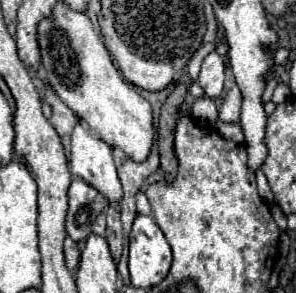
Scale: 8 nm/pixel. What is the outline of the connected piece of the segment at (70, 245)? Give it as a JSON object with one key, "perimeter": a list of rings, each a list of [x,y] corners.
{"perimeter":[[[68,236],[64,240],[64,256],[66,256],[66,266],[70,272],[76,272],[78,268],[78,260],[80,260],[80,250],[78,250],[78,244]]]}

